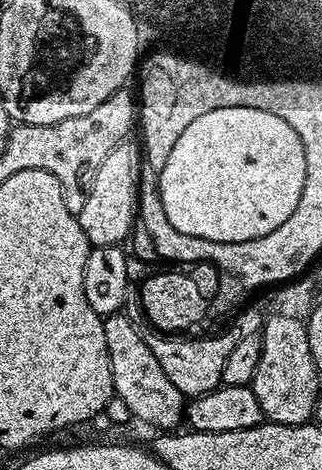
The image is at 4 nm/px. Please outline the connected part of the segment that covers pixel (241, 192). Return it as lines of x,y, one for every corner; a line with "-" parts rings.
248,107
208,110
208,114
196,118
196,122
180,134
156,179
160,202
164,202
164,214
168,214
168,222
172,222
180,234
192,234
196,238
225,244
248,242
272,234
276,226
292,218
292,210
296,210
300,194
304,194
304,146
296,130
279,116
268,114
268,110

